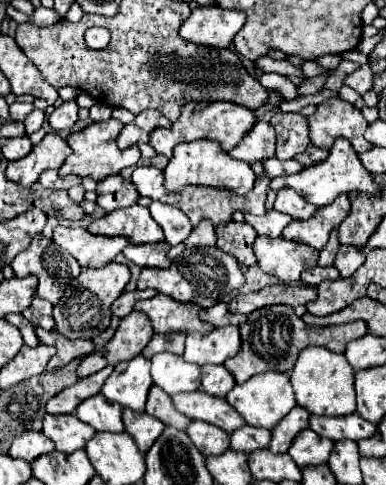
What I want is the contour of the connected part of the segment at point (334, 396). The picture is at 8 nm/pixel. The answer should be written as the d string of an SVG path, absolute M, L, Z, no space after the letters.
M307 347L299 353L297 363L291 369L291 385L297 397L297 405L315 415L349 415L355 413L355 389L353 367L343 353L331 353L325 347Z

